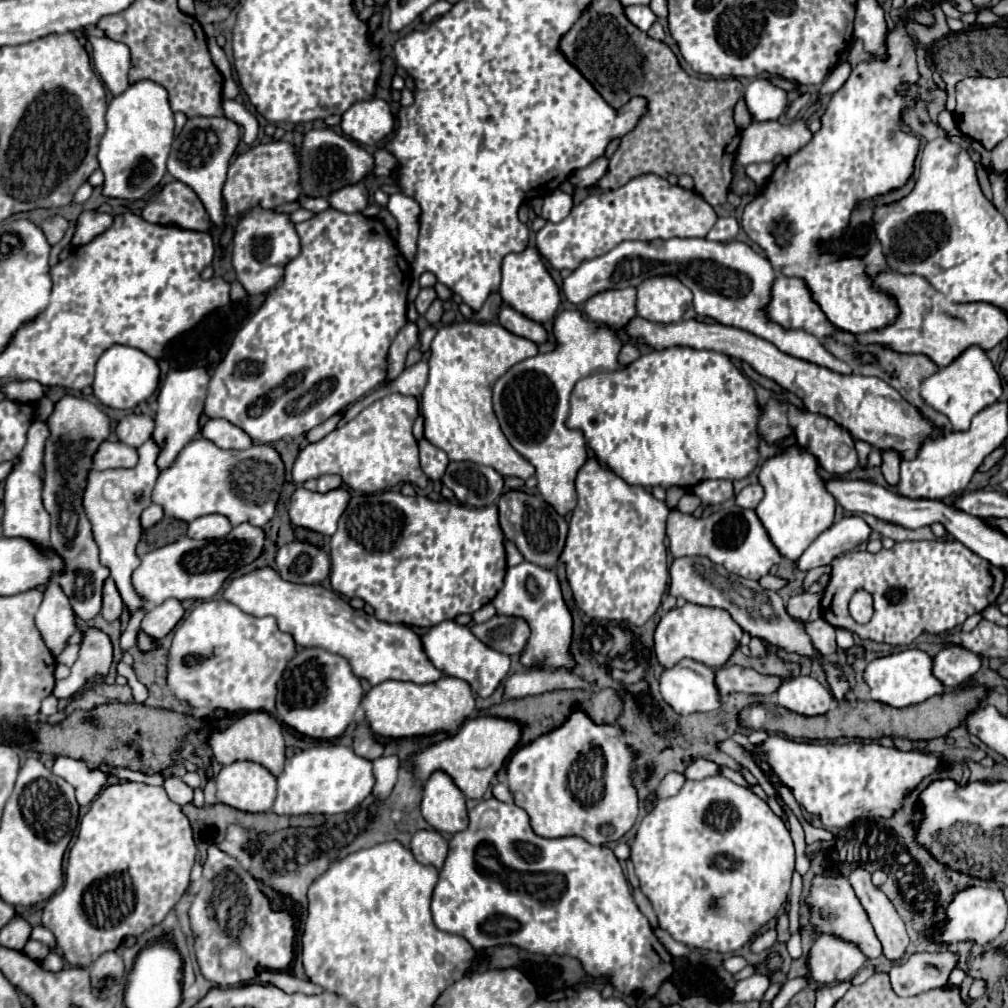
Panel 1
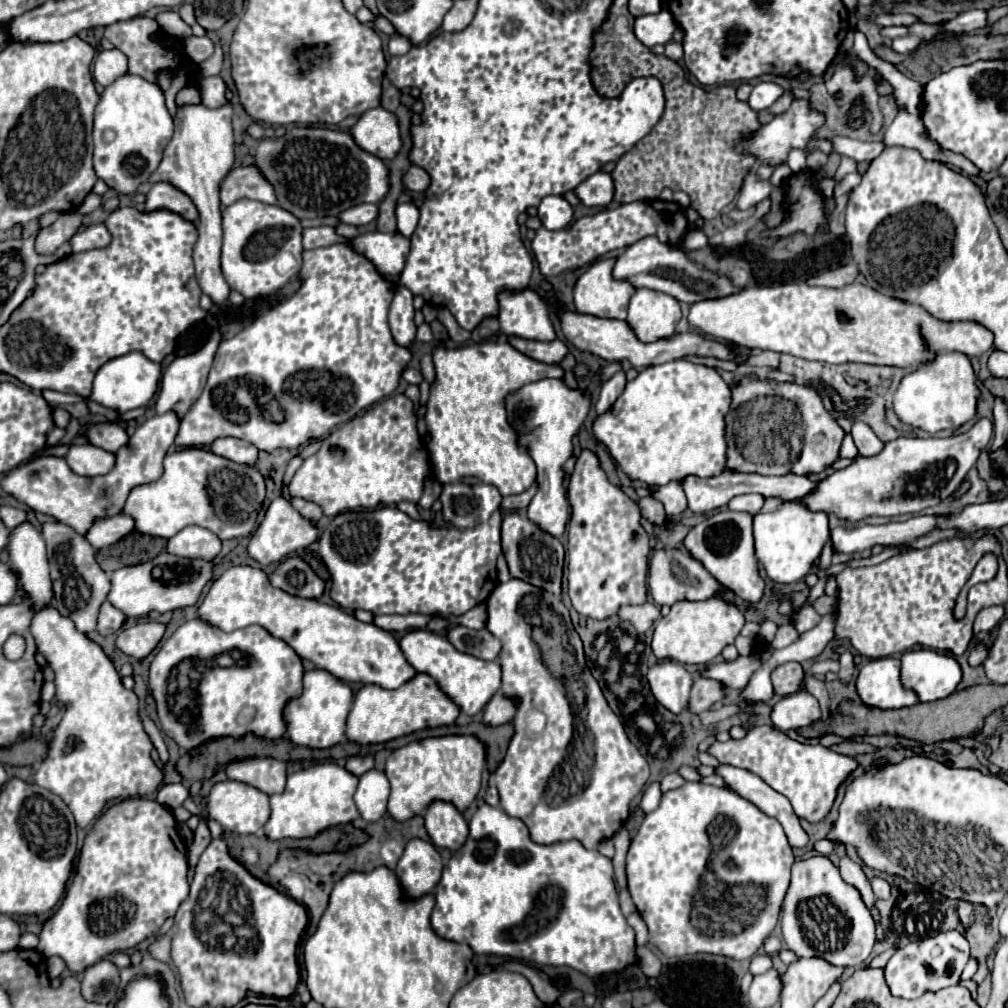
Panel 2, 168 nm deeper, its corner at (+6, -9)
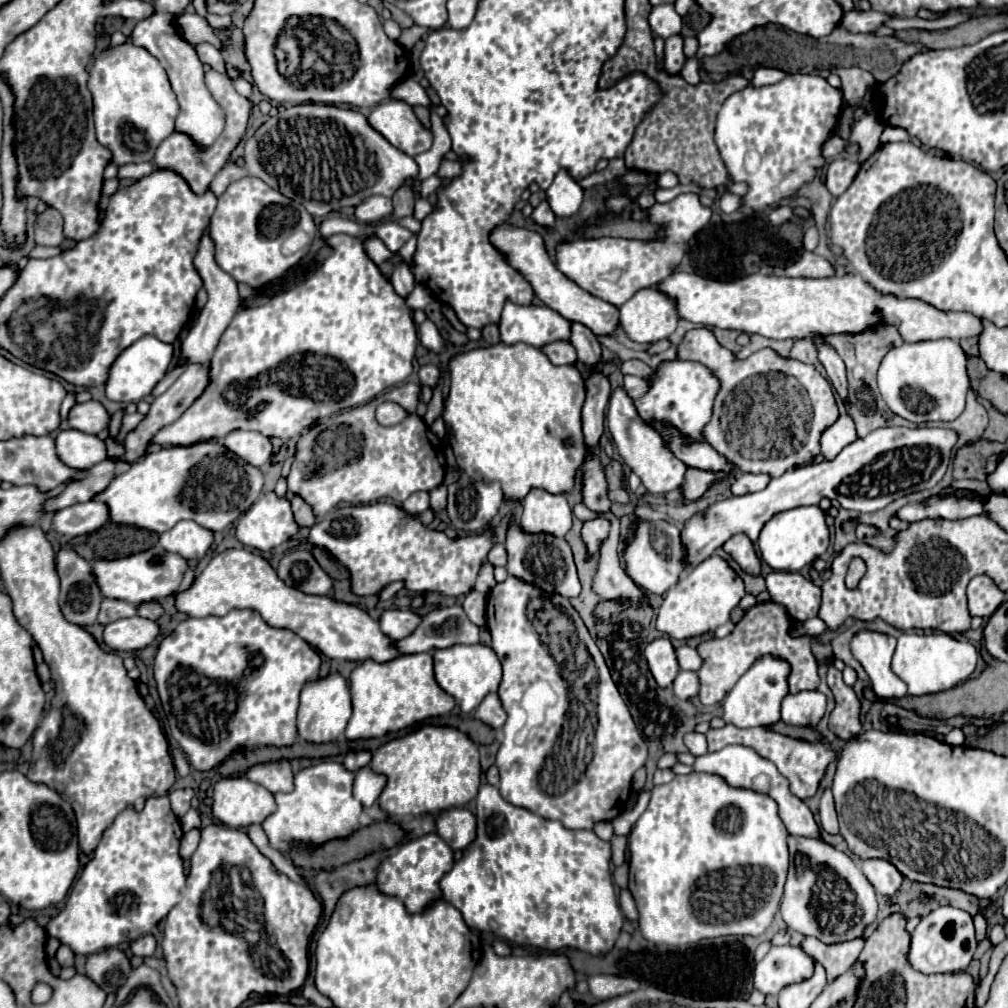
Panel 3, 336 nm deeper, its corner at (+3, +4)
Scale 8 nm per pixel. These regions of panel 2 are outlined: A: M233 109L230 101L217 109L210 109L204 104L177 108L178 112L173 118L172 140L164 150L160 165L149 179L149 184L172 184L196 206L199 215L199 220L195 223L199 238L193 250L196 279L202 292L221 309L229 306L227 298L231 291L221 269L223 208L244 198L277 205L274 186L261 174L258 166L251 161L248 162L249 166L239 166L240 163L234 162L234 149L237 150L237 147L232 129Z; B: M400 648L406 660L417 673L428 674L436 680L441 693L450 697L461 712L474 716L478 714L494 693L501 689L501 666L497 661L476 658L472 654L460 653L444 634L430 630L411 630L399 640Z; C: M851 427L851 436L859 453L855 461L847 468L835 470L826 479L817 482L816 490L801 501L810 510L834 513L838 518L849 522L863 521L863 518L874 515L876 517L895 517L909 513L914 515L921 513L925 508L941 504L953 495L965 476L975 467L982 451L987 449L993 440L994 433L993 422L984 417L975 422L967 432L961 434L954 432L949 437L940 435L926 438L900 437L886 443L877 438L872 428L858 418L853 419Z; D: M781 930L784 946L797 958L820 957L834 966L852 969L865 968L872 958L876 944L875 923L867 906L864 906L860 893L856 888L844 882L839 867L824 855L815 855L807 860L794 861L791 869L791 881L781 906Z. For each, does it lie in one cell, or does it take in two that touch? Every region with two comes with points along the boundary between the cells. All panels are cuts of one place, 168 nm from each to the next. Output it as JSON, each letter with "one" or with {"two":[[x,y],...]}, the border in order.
{"A":{"two":[[236,163],[220,183],[219,199],[222,208]]},"B":"one","C":{"two":[[885,443],[883,448],[871,457],[858,455]]},"D":"one"}

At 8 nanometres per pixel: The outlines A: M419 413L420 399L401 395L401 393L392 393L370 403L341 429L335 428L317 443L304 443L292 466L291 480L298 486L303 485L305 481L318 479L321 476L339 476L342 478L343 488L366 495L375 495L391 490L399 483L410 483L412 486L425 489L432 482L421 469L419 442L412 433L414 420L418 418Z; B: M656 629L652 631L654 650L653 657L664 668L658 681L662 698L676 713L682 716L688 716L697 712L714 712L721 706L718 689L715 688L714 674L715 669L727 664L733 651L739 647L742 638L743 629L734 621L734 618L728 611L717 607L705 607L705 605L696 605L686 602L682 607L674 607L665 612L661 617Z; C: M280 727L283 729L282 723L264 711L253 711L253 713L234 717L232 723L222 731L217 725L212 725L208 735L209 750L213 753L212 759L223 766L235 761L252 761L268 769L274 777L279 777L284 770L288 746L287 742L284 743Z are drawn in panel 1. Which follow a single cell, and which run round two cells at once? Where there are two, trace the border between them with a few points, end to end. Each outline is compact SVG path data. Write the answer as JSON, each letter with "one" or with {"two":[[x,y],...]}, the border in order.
{"A":"one","B":{"two":[[664,668],[673,665],[684,657],[693,658],[715,668]]},"C":"one"}

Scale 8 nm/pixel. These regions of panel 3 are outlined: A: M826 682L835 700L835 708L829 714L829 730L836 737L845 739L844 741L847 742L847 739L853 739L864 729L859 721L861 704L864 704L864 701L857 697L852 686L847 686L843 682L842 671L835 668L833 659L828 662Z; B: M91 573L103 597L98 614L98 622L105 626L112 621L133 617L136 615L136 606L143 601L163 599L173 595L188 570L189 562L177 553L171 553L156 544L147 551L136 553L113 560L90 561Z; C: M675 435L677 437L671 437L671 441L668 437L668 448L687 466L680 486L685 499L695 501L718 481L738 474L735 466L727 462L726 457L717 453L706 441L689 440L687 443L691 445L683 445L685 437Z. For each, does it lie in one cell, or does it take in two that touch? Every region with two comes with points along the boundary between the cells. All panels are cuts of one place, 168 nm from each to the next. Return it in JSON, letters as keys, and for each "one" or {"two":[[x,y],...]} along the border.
{"A":"one","B":{"two":[[103,598],[117,598],[136,605]]},"C":{"two":[[687,467],[725,471],[728,475]]}}

